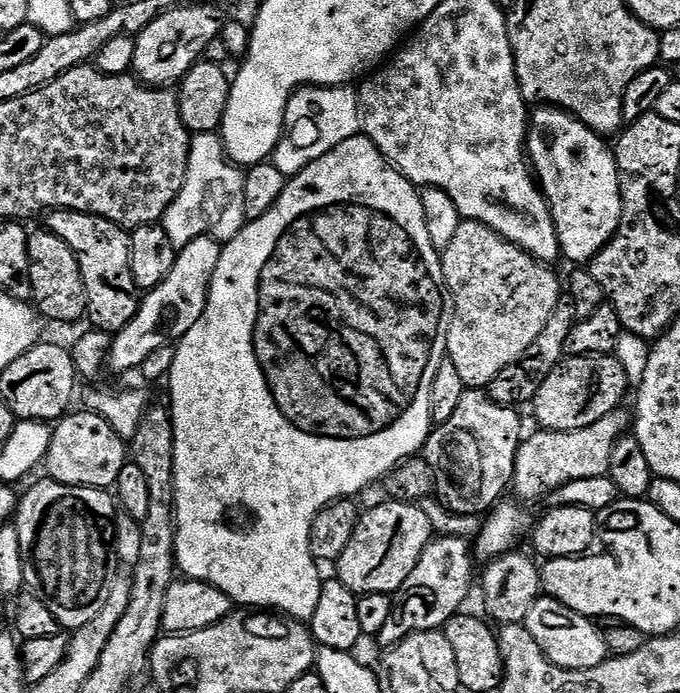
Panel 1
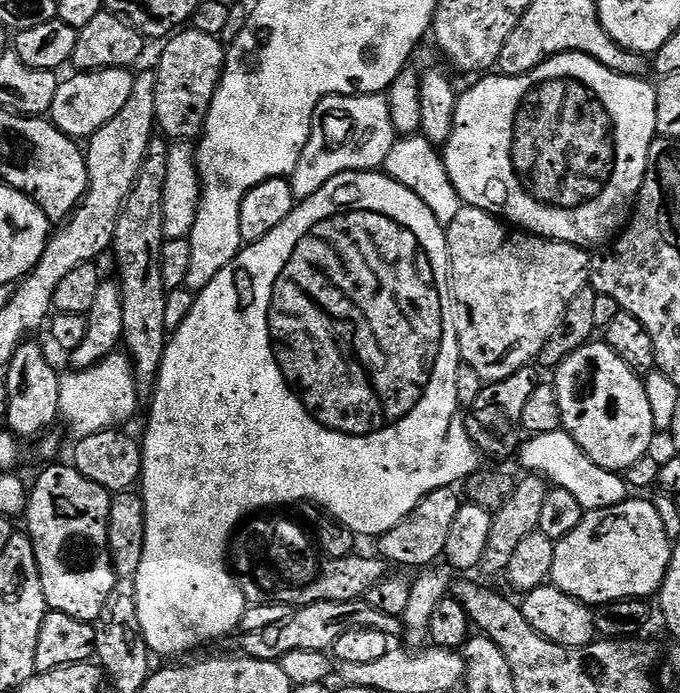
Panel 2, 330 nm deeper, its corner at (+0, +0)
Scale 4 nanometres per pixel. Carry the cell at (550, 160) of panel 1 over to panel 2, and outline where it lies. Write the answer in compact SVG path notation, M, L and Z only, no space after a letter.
M563 52L552 56L534 70L521 76L488 74L477 80L480 81L473 88L459 93L453 129L449 140L442 147L446 174L450 174L450 182L454 182L454 190L458 190L461 201L469 208L491 212L492 215L503 218L509 225L533 236L545 236L548 240L577 244L585 250L591 249L591 244L600 244L603 240L611 241L625 227L633 211L648 169L650 146L658 136L656 131L657 85L651 84L648 78L618 74L581 52Z

